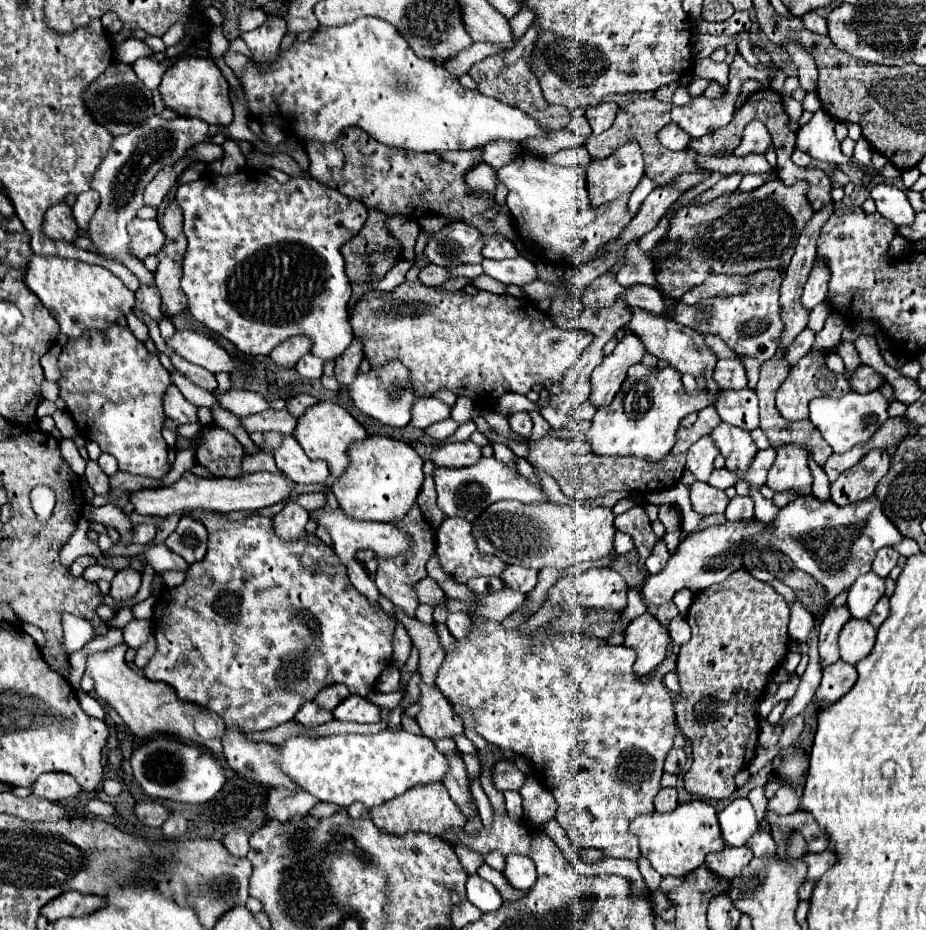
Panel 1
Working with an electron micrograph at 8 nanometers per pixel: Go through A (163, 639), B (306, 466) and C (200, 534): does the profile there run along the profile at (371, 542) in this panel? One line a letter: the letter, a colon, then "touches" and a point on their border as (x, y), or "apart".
A: touches (349, 578)
B: apart
C: apart

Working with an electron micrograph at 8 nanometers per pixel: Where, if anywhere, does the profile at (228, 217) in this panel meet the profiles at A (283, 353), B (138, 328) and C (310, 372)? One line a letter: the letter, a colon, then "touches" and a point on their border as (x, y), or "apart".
A: touches (293, 336)
B: apart
C: touches (317, 356)

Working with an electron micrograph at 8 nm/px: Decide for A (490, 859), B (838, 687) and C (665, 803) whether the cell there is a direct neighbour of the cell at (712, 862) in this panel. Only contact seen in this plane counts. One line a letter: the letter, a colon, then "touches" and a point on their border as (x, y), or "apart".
A: apart
B: apart
C: apart

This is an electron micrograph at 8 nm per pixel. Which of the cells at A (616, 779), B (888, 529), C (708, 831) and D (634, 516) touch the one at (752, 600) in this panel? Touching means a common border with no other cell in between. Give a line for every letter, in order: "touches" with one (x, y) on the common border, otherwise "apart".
A: touches (674, 713)
B: touches (721, 581)
C: touches (704, 799)
D: apart

